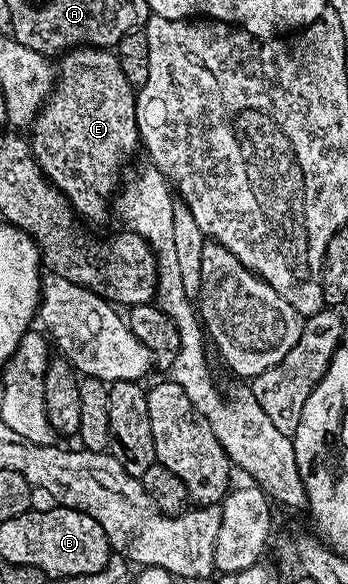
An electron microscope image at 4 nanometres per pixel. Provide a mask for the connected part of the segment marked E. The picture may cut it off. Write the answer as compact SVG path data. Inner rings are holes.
M75 47L60 56L55 71L53 93L45 101L31 124L31 146L35 161L54 187L58 187L73 206L74 212L89 223L101 223L111 215L111 200L122 186L121 170L139 151L137 133L137 91L127 81L116 54L104 47Z

